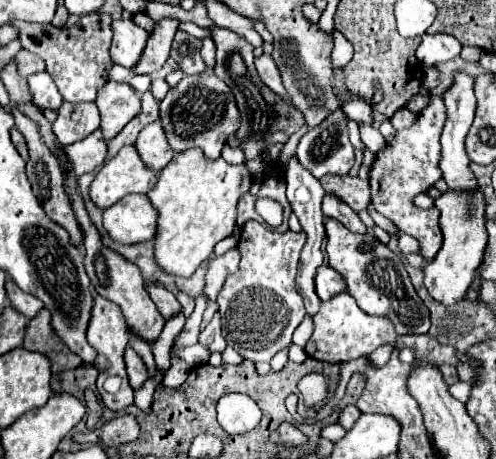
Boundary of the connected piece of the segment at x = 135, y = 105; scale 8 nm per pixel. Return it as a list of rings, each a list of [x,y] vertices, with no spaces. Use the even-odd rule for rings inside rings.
[[[107,81],[95,99],[101,111],[101,129],[105,141],[113,139],[141,109],[141,99],[129,83]]]

